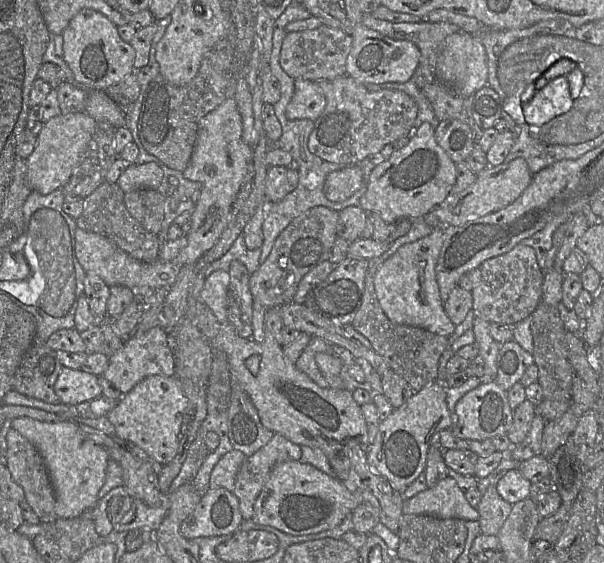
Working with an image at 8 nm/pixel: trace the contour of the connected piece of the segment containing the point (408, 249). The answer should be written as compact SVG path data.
M432 227L428 236L401 246L378 268L374 287L380 306L392 323L420 327L449 337L455 325L444 310L435 273L443 234L444 227Z

